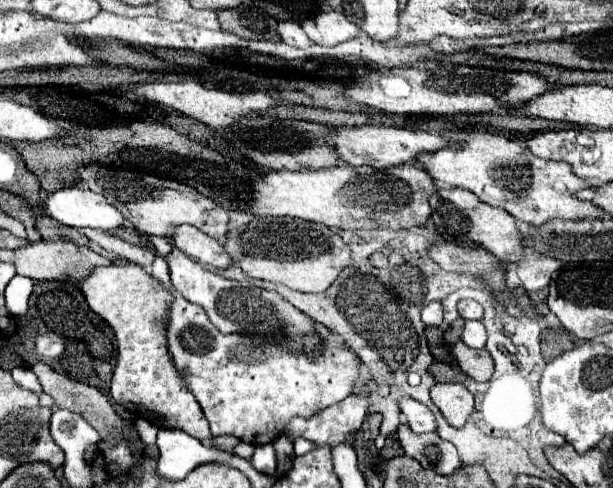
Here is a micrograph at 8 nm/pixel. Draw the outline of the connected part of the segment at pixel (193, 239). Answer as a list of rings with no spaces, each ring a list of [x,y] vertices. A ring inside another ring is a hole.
[[[178,227],[176,235],[170,239],[174,243],[176,249],[180,249],[182,253],[186,253],[188,257],[216,267],[216,269],[228,269],[232,267],[232,257],[226,253],[226,249],[212,237],[208,237],[206,233],[200,233],[196,227]]]

